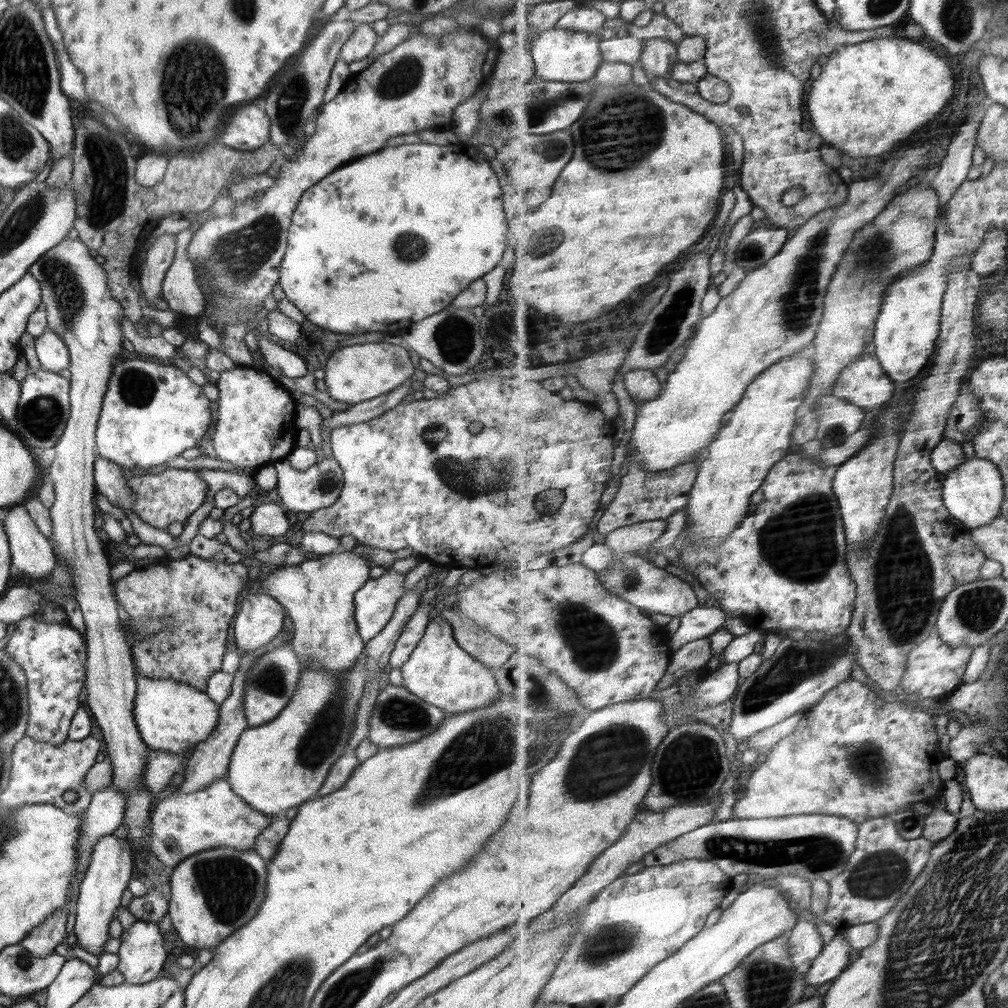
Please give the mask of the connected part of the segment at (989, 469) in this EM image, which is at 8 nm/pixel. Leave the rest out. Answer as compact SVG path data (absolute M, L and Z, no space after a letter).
M968 457L960 468L945 476L944 482L947 508L953 516L962 520L971 529L988 526L997 518L1004 516L1002 506L1006 502L1006 484L1002 470L996 462L980 457Z

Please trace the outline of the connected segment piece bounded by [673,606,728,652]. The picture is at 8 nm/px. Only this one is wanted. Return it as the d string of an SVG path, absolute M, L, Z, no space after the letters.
M701 606L681 617L681 625L674 634L673 648L677 652L688 643L710 637L724 628L727 612L718 607Z

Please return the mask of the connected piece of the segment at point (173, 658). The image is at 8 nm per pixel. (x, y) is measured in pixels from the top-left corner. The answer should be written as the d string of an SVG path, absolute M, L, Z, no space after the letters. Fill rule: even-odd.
M187 555L183 560L168 558L160 564L150 565L150 568L134 569L126 576L113 583L115 598L123 615L132 620L142 618L158 618L164 620L164 629L140 635L130 636L131 654L134 654L134 664L140 675L150 678L166 678L182 681L198 691L205 692L208 678L221 670L223 656L226 653L226 638L230 622L236 614L236 604L240 591L247 586L248 570L244 564L234 562L217 562L203 560L198 556Z

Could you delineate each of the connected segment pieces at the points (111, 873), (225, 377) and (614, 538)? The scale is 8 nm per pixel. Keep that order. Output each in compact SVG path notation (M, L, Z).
M114 833L102 836L93 846L91 861L80 882L77 898L76 925L72 933L72 942L92 955L103 954L104 943L109 938L108 928L120 907L122 893L128 888L132 878L133 850L130 839L118 838Z
M237 365L234 370L220 372L220 379L216 382L220 397L218 398L216 428L212 434L212 442L217 459L228 464L234 464L238 473L247 475L248 470L254 472L266 463L276 463L278 460L287 459L295 448L298 430L294 427L296 401L292 395L266 370L258 370L254 366Z
M660 519L625 526L606 535L606 543L615 552L636 553L660 540L668 530L668 520Z

